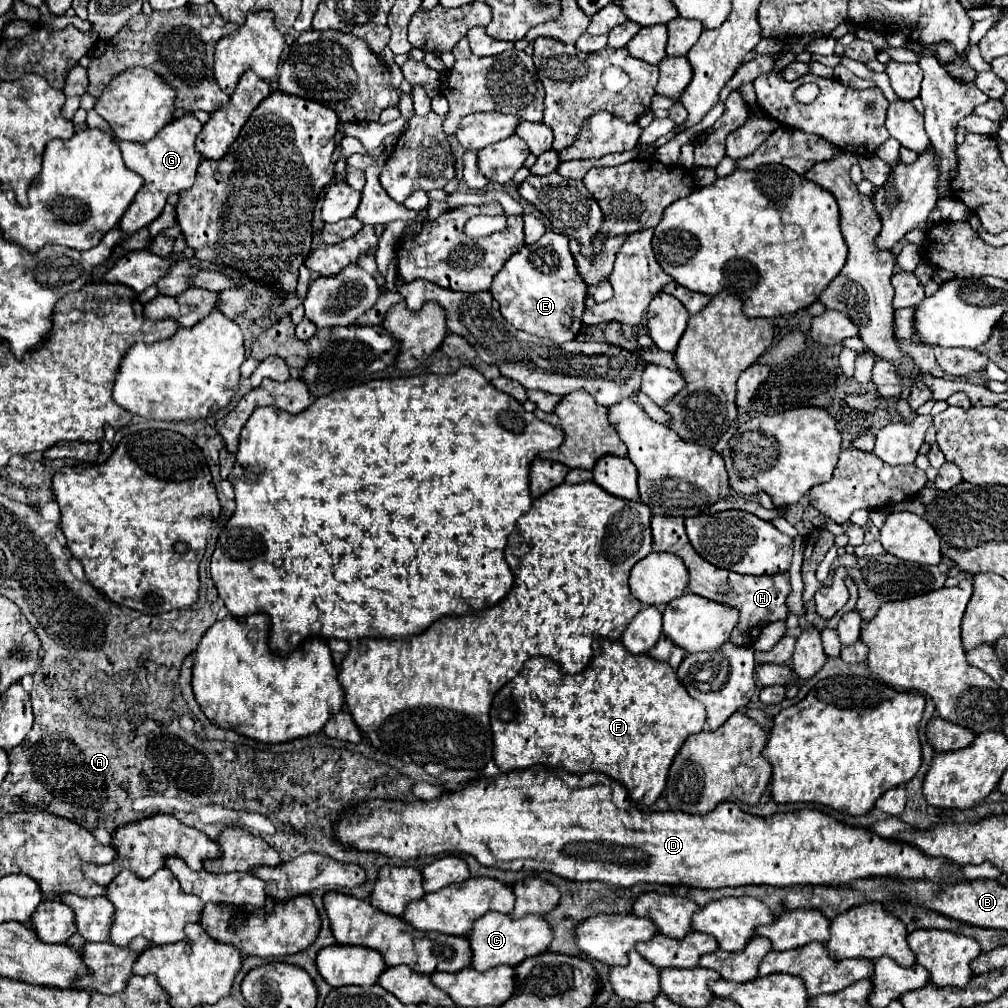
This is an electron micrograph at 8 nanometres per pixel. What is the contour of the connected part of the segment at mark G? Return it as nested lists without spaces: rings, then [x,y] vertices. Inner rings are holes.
[[[184,115],[184,117],[178,117],[178,119],[170,121],[168,125],[164,125],[156,133],[156,137],[152,137],[146,143],[128,143],[128,141],[118,143],[126,167],[144,179],[140,193],[136,193],[132,205],[128,207],[128,213],[124,213],[124,217],[120,219],[120,229],[124,233],[132,235],[138,229],[150,225],[162,213],[168,195],[180,193],[180,191],[192,187],[196,169],[202,161],[202,157],[194,149],[194,141],[200,131],[202,131],[202,123],[194,115]]]

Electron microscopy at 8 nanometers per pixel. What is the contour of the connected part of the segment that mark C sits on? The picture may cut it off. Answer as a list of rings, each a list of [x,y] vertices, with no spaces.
[[[490,911],[474,923],[474,929],[468,935],[468,939],[472,947],[472,967],[476,971],[488,971],[498,965],[516,967],[530,957],[546,953],[552,941],[552,927],[542,915],[528,915],[522,919],[512,919],[510,915]]]

